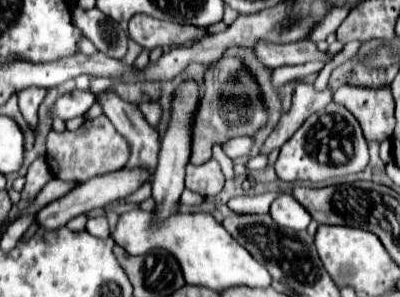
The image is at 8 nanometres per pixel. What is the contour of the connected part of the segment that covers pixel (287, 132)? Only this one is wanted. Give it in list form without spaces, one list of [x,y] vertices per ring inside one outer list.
[[[298,84],[292,98],[292,108],[286,112],[286,116],[280,118],[274,132],[266,138],[266,142],[260,148],[260,154],[270,154],[274,148],[280,148],[286,140],[292,138],[292,134],[302,126],[302,122],[308,116],[326,108],[326,104],[330,102],[332,102],[330,90],[316,92],[312,84]]]

